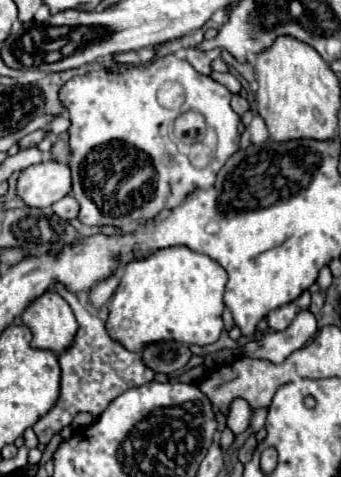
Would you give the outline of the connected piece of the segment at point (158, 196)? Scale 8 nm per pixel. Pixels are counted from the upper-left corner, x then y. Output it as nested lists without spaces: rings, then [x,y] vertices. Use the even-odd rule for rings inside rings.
[[[175,54],[155,58],[153,62],[141,66],[129,66],[123,74],[111,74],[109,70],[97,70],[83,76],[75,76],[59,88],[59,102],[69,114],[69,168],[71,168],[71,194],[79,202],[79,220],[87,226],[115,226],[115,228],[135,228],[143,222],[151,222],[163,210],[179,206],[195,190],[207,190],[213,186],[217,172],[225,162],[239,150],[237,126],[241,118],[231,110],[231,92],[213,80],[211,76],[199,74],[187,60]],[[167,82],[183,86],[183,100],[179,108],[165,108],[159,104],[159,88]],[[185,110],[197,110],[205,116],[207,124],[213,126],[217,134],[215,154],[207,166],[195,168],[191,160],[177,150],[169,140],[169,128],[173,120]]]

